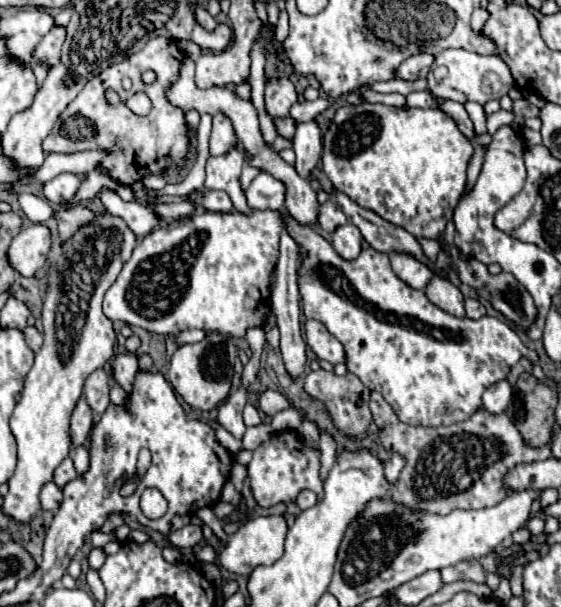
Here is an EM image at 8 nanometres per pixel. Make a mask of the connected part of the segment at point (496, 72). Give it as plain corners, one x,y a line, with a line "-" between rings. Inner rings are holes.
446,49
436,55
434,67
428,73
428,89
436,99
452,99
458,103
476,101
484,105
490,99
500,99
508,95
514,87
512,73
508,65
498,55
480,55
466,49

